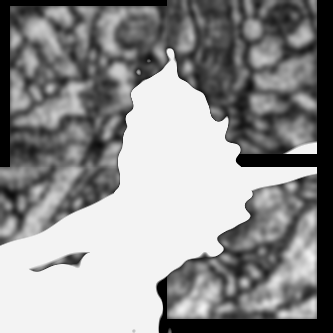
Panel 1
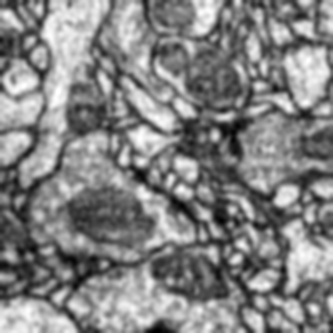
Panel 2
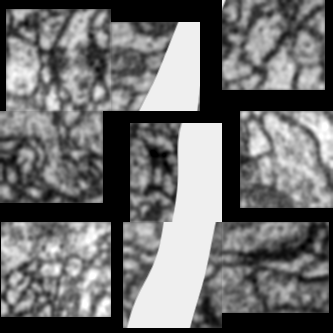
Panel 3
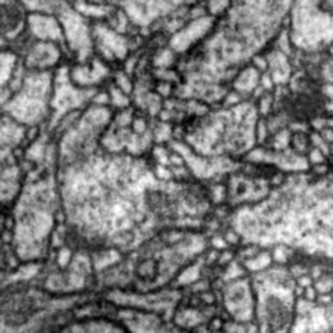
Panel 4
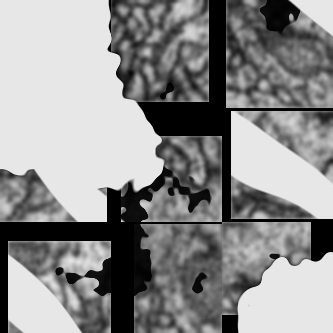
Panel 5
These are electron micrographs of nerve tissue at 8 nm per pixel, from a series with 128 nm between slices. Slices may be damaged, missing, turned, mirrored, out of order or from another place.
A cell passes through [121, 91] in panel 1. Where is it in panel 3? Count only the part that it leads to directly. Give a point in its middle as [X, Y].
[113, 69]

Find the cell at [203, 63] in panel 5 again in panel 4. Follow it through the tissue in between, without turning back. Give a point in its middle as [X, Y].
[84, 76]

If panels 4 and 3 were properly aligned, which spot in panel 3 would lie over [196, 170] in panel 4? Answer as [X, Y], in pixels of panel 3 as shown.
[156, 201]

